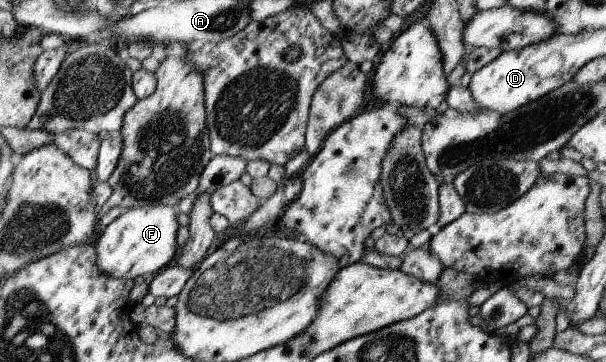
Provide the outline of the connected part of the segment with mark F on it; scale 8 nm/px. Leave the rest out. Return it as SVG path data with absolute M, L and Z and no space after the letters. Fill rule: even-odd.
M144 205L125 209L110 224L97 231L92 245L96 266L115 279L133 280L142 274L155 274L178 255L176 246L177 208L175 206Z

